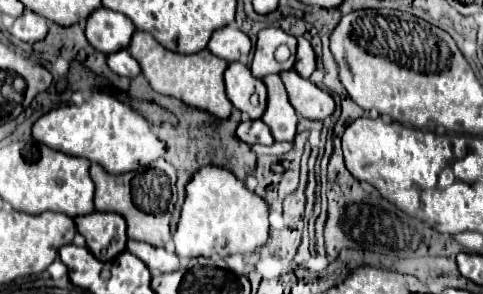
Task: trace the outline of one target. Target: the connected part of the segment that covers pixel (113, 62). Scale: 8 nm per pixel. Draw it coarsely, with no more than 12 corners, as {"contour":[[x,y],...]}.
{"contour":[[128,50],[108,56],[108,66],[118,76],[136,78],[140,64]]}

